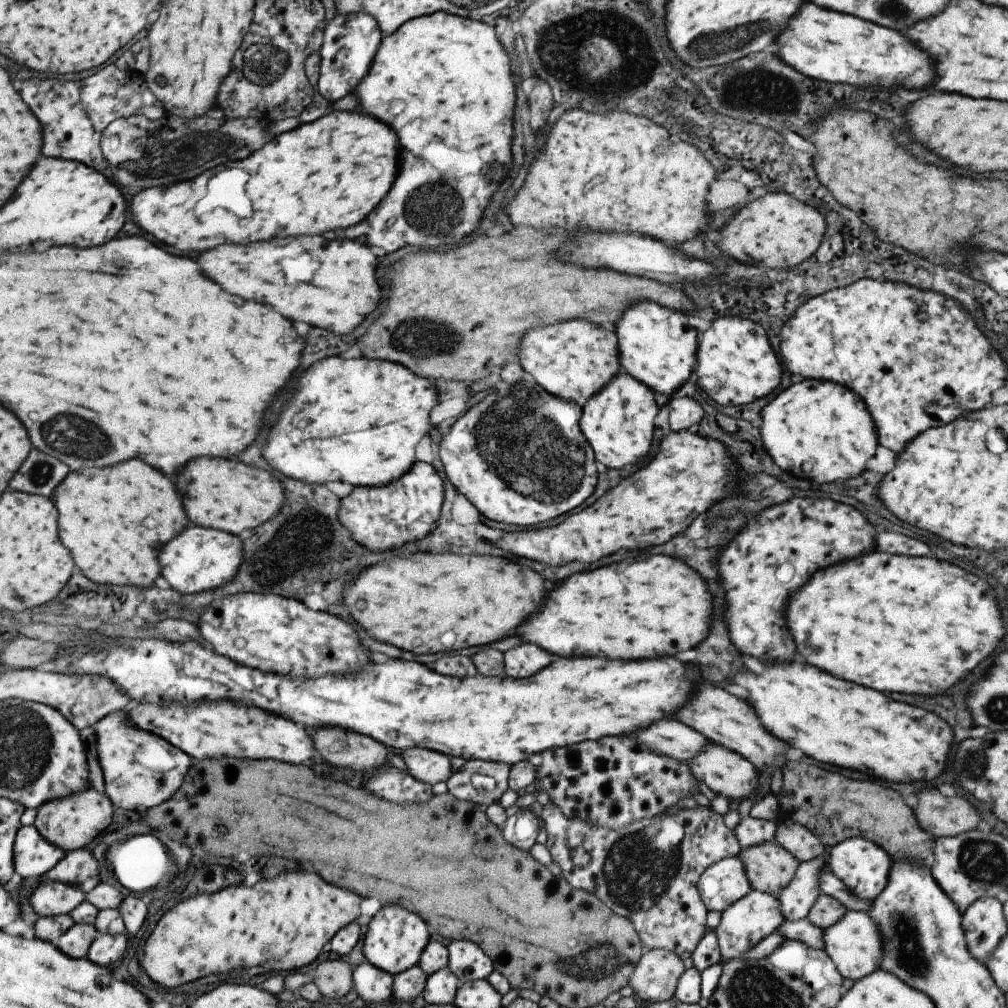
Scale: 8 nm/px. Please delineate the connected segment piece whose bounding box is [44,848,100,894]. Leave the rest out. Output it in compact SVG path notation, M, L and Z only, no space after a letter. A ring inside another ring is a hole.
M85 849L64 853L63 858L48 870L44 877L69 886L79 888L83 894L100 883L97 860Z

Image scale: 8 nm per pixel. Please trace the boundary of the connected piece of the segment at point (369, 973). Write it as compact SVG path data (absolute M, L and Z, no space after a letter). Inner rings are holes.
M367 962L359 963L351 973L357 997L371 1004L383 1004L392 998L393 975L383 972Z

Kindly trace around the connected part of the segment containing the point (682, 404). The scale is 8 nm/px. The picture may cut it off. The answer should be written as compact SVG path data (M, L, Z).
M691 398L668 399L664 406L667 408L667 430L671 432L687 430L703 416L701 406Z

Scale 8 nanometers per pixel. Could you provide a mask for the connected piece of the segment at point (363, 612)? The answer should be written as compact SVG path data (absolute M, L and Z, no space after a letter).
M413 554L363 568L345 588L343 606L375 640L413 654L435 654L489 644L513 632L543 600L543 580L505 558Z

